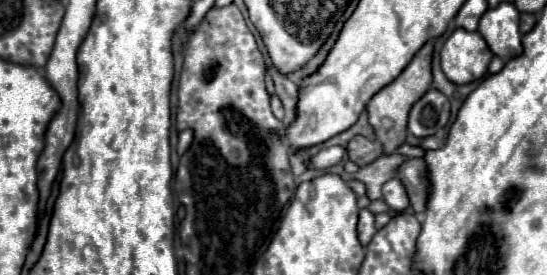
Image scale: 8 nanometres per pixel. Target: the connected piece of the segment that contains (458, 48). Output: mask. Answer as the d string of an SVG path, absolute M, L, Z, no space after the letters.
M457 28L441 50L441 68L453 84L469 84L487 74L493 54L479 32Z

